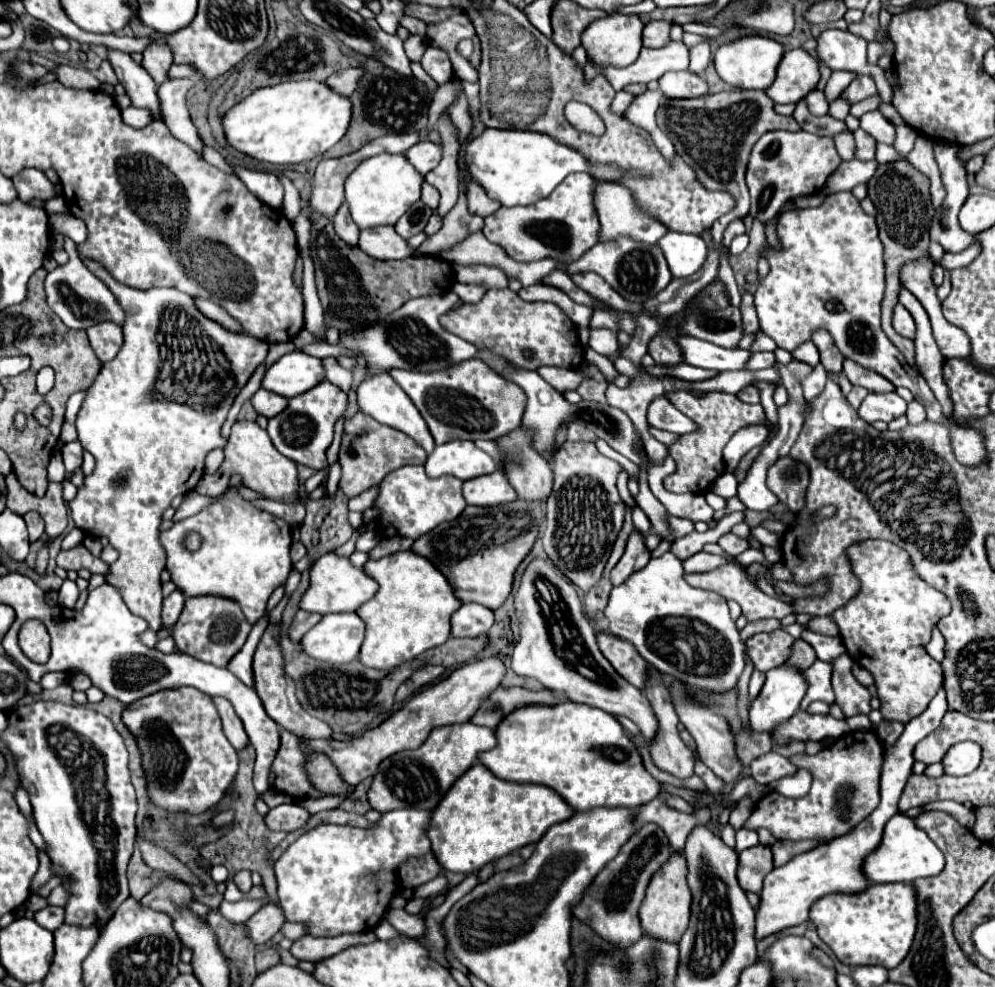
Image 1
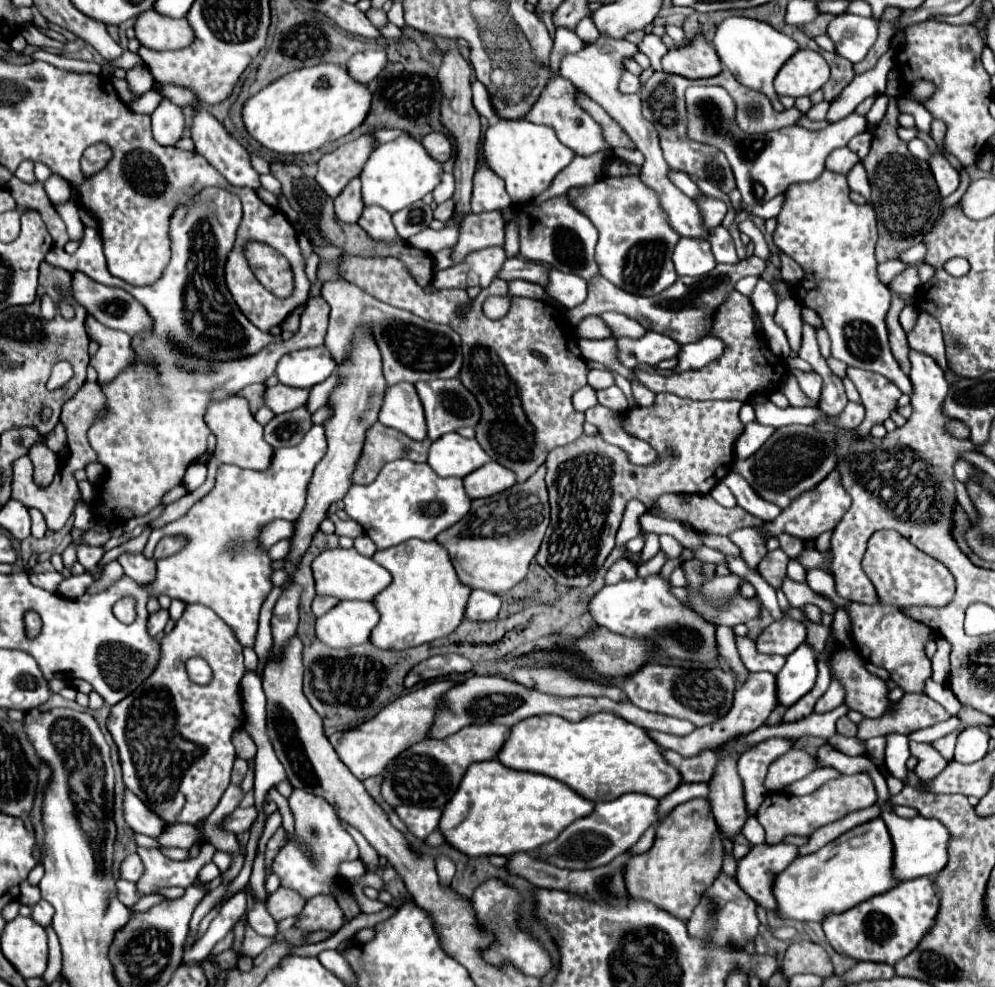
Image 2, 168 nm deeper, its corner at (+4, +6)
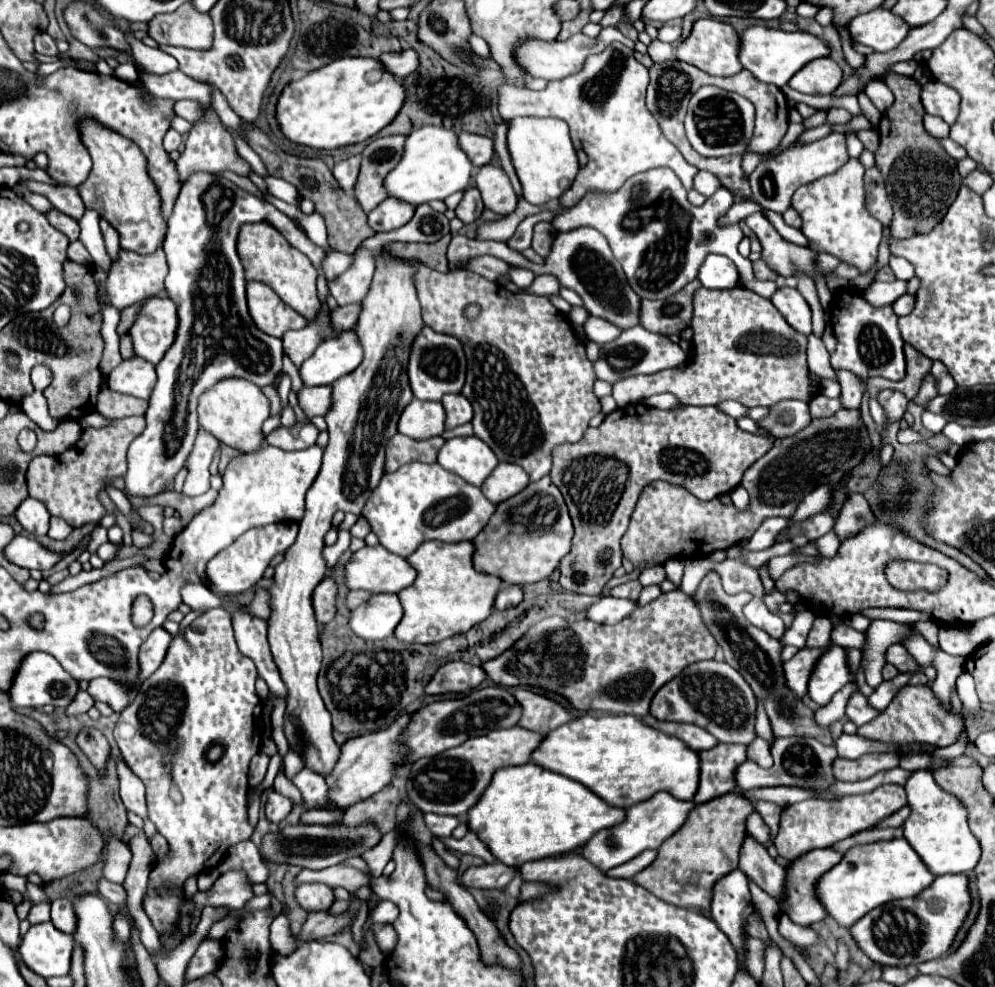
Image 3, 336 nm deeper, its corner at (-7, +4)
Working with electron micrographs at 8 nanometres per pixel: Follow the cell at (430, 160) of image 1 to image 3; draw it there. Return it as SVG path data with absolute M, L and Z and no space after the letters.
M460 133L458 139L460 139L460 147L466 151L466 155L474 163L474 167L484 167L484 165L492 163L492 159L496 155L492 137L484 137L484 135L476 135L476 133Z

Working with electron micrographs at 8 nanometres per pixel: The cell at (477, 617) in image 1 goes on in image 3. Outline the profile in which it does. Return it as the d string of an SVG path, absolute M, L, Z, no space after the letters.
M504 585L500 589L500 593L498 593L498 597L496 597L496 605L494 607L500 609L500 611L510 609L510 607L518 605L522 601L522 597L524 597L524 591L522 591L520 585Z

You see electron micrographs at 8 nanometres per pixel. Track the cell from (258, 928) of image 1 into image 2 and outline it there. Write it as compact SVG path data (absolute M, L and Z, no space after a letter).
M279 887L273 895L267 897L265 905L267 905L269 915L279 923L279 921L283 921L283 919L287 919L287 917L297 915L297 913L303 909L305 899L299 897L299 895L297 895L295 891L291 891L291 889Z

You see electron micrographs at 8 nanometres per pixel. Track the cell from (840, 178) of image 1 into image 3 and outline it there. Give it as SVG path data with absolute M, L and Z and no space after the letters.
M848 133L846 135L846 145L848 145L848 153L850 153L850 157L858 157L860 153L862 153L862 149L864 149L864 145L860 143L860 139L856 137L856 133Z

